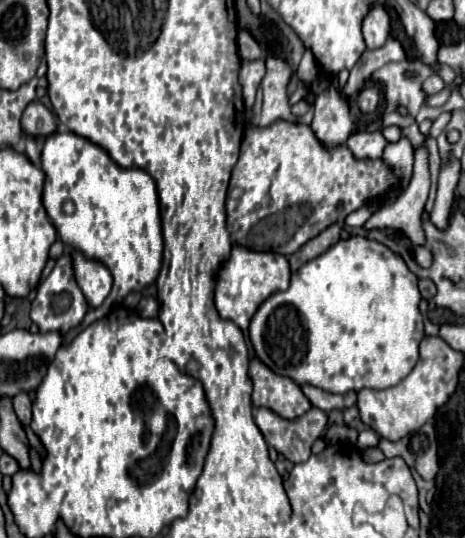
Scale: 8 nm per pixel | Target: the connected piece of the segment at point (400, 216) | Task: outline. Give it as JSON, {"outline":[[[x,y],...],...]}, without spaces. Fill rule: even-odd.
{"outline":[[[418,148],[414,152],[414,174],[410,186],[400,194],[400,198],[368,218],[366,228],[396,228],[412,238],[414,244],[424,244],[424,232],[420,230],[420,218],[430,190],[428,174],[428,152]]]}

